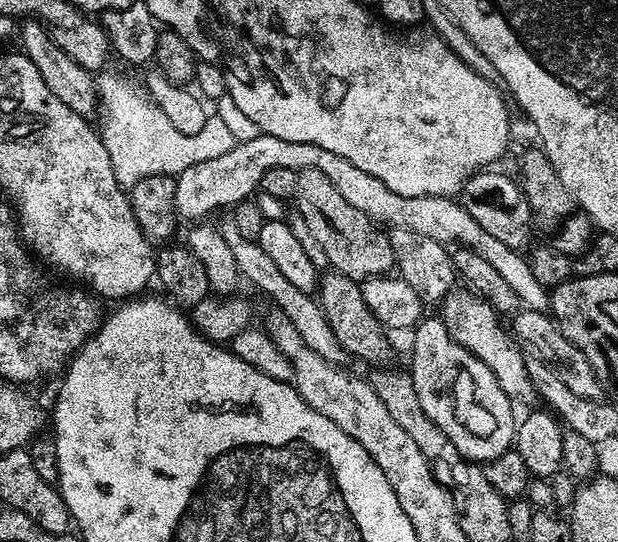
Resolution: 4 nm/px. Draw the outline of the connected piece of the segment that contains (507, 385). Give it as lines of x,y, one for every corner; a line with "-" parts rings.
452,291
440,302
440,319
446,325
448,335
452,335
452,339
456,339
460,347
476,355
476,359
480,359
480,363
484,363
484,367
488,367
488,371
496,375
504,395
508,395
511,402
535,400
534,384
526,370
528,357
523,346
511,336
507,326
506,329
502,326
503,318
494,312
487,301
473,291
458,292

